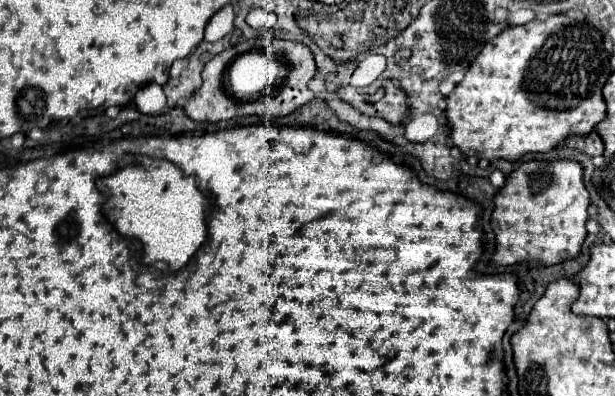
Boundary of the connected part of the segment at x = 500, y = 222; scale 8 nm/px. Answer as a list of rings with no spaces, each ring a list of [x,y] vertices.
[[[562,159],[562,161],[528,161],[528,163],[522,163],[518,169],[514,169],[506,177],[504,187],[494,197],[494,211],[492,211],[490,225],[492,225],[494,233],[496,233],[496,253],[492,257],[492,263],[494,265],[514,265],[514,263],[522,263],[522,261],[538,261],[540,265],[556,265],[556,263],[562,263],[566,259],[574,259],[580,253],[580,247],[582,247],[582,243],[586,239],[584,225],[588,221],[588,207],[590,207],[590,197],[588,197],[588,191],[584,187],[584,181],[582,181],[582,165],[580,163],[570,161],[570,159]]]

